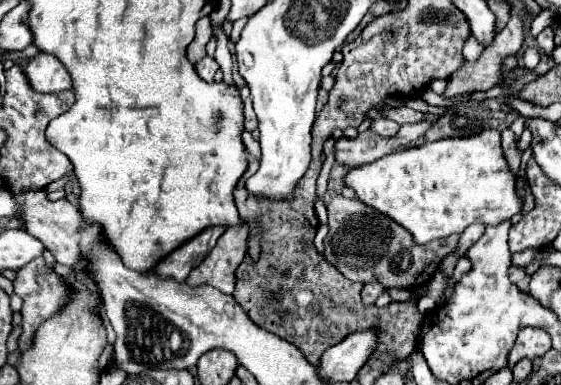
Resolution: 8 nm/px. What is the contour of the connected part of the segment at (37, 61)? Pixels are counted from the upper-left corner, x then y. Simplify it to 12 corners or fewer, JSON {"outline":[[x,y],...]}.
{"outline":[[37,54],[25,74],[39,92],[71,88],[71,74],[53,54]]}

